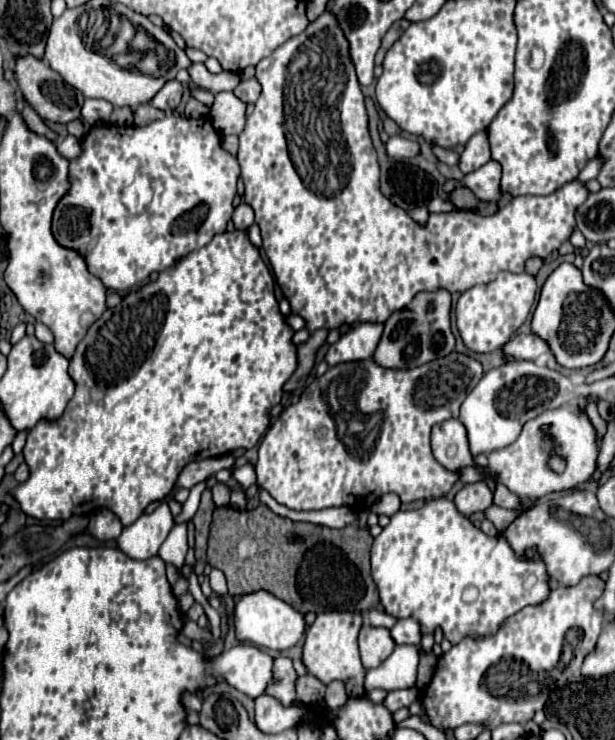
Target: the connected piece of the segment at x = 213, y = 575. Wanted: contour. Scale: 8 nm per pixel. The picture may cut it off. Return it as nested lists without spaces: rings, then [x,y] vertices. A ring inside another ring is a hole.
[[[212,568],[212,572],[210,572],[210,586],[214,592],[226,594],[226,578],[218,568]]]

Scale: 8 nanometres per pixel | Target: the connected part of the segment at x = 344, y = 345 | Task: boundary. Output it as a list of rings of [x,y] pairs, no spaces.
[[[366,322],[366,326],[354,326],[352,332],[348,332],[336,344],[330,346],[326,354],[326,362],[330,366],[336,366],[340,362],[370,358],[380,342],[382,330],[384,324],[380,322]]]

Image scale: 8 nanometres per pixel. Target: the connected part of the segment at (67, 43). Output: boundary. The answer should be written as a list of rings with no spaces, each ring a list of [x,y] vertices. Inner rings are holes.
[[[82,4],[78,8],[68,8],[60,18],[54,18],[54,22],[50,26],[48,40],[46,40],[46,52],[44,52],[44,60],[50,64],[50,68],[56,70],[70,86],[80,90],[86,98],[102,98],[102,100],[108,100],[114,106],[130,106],[130,108],[138,106],[138,104],[146,104],[154,98],[154,94],[168,80],[172,80],[176,76],[178,70],[188,69],[188,66],[192,64],[188,60],[188,56],[176,46],[172,36],[150,22],[150,36],[156,38],[156,42],[160,42],[162,46],[166,46],[166,50],[174,52],[174,64],[166,72],[166,76],[146,76],[138,70],[130,72],[130,70],[124,70],[124,68],[116,66],[112,58],[108,58],[104,54],[98,54],[92,48],[86,48],[86,44],[82,40],[80,28],[78,28],[78,18],[88,10],[92,10],[92,4]]]

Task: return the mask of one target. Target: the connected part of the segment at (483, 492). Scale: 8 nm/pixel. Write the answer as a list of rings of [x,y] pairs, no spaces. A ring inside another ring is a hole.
[[[484,482],[464,484],[454,496],[454,504],[458,512],[464,516],[470,516],[474,512],[484,512],[486,508],[492,506],[492,492]]]

